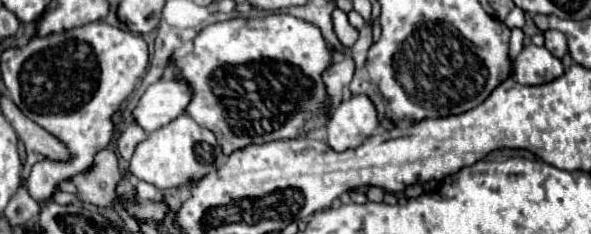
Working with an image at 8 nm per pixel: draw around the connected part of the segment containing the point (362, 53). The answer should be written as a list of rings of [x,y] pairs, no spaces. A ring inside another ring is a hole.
[[[364,25],[364,29],[360,31],[360,37],[358,41],[354,43],[352,47],[352,57],[354,57],[354,63],[356,63],[356,69],[362,69],[364,63],[366,63],[366,53],[372,45],[372,31],[368,25]]]

